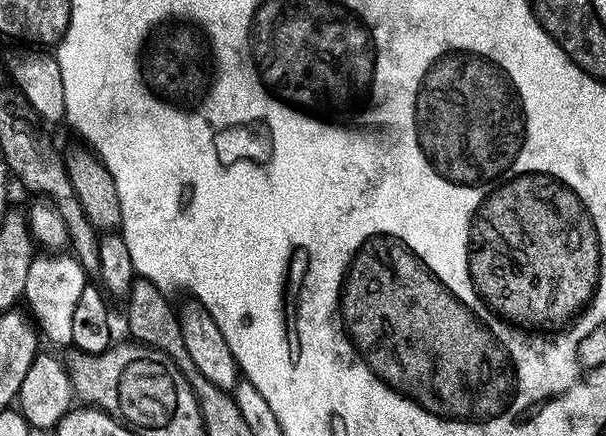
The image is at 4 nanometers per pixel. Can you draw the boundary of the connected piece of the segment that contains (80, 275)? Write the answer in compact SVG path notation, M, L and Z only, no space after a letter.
M42 254L33 261L28 270L25 303L30 303L29 315L43 337L62 348L70 348L72 341L72 318L84 290L88 286L88 273L82 269L82 263L70 254Z

